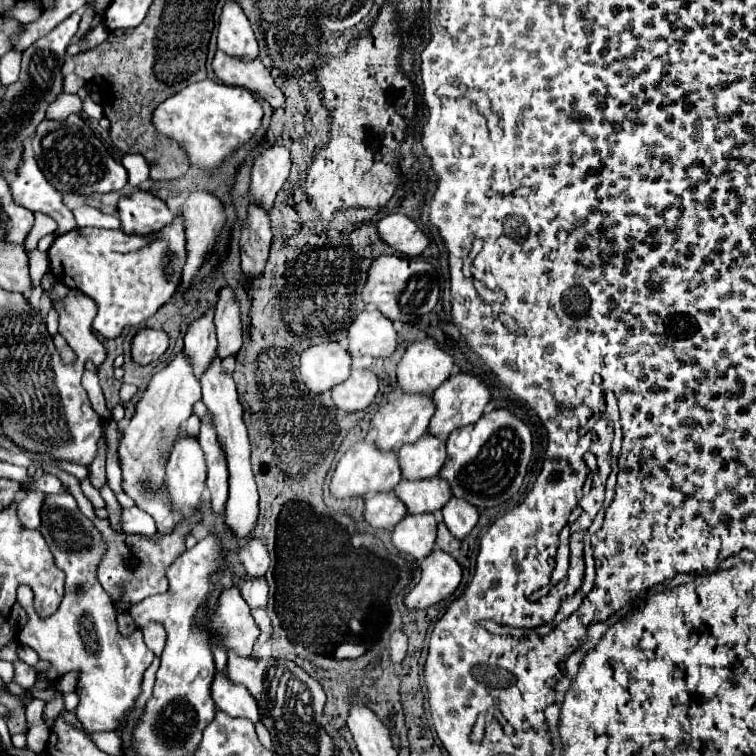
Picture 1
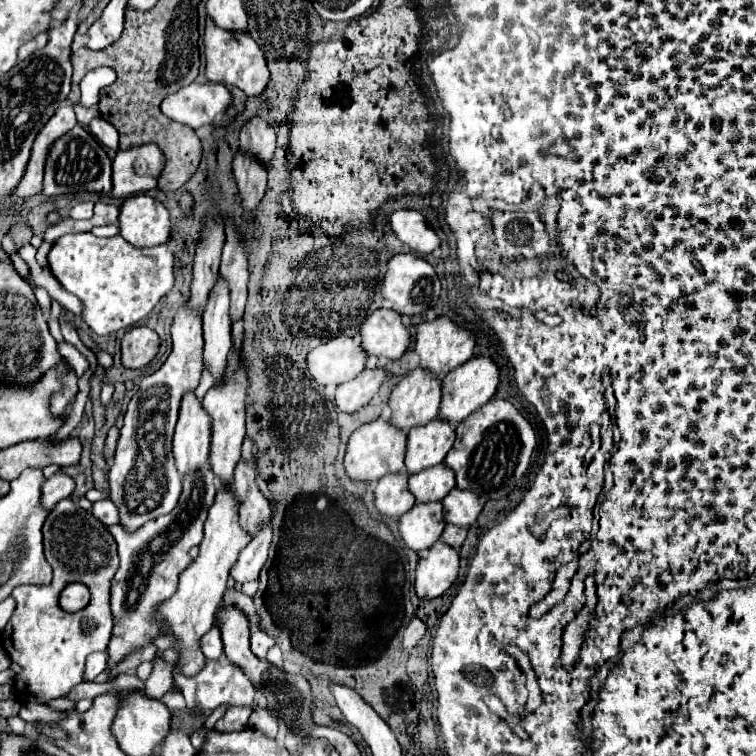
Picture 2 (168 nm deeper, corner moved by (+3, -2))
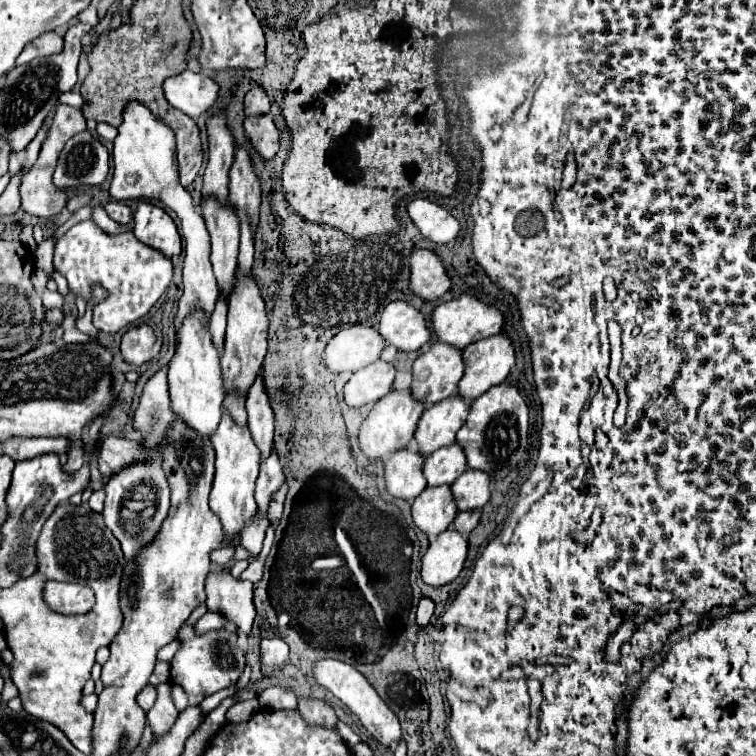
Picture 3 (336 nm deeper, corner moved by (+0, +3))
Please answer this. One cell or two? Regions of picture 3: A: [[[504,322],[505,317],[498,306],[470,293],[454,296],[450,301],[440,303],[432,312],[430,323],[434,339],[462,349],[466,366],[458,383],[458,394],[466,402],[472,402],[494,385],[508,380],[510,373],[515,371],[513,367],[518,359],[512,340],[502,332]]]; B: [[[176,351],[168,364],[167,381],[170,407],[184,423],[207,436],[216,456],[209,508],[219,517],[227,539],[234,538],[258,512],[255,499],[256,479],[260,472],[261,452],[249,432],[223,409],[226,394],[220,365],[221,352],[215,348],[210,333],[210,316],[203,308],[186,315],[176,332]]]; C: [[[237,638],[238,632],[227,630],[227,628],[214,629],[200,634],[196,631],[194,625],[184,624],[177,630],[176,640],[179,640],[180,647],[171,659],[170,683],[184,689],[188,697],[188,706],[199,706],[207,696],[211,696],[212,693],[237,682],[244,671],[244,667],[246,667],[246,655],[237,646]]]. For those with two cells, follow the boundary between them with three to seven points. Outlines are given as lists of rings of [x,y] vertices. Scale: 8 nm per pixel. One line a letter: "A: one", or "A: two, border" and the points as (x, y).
A: two, border (501, 332), (470, 342), (462, 350)
B: two, border (223, 409), (218, 424), (208, 437)
C: one

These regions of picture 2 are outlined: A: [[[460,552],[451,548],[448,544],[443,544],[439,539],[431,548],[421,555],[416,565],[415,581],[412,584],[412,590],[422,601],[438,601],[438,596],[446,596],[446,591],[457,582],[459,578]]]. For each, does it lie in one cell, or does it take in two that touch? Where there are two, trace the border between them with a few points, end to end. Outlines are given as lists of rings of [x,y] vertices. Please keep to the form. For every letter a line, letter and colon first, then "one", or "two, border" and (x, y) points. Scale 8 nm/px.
A: one

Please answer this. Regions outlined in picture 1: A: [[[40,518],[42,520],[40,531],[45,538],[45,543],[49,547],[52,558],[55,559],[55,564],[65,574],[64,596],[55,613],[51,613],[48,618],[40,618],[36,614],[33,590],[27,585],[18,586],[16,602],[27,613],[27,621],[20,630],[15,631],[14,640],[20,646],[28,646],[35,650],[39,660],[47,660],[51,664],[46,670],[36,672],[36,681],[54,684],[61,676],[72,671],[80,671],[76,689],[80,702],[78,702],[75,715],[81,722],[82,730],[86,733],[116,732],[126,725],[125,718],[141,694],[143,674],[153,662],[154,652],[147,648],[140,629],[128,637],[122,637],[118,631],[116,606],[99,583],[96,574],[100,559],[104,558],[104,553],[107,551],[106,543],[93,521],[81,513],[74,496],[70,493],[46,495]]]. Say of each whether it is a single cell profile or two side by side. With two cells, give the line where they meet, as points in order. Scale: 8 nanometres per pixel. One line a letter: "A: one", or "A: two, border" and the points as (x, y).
A: one

